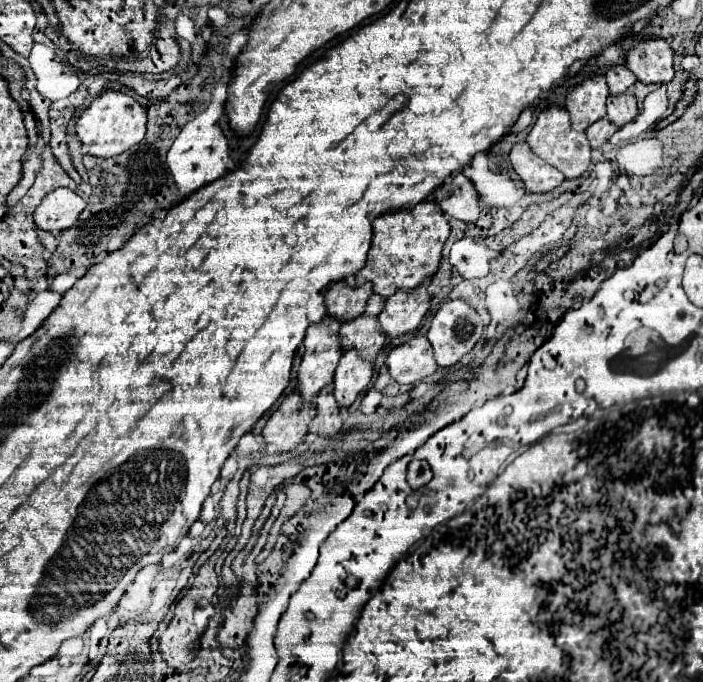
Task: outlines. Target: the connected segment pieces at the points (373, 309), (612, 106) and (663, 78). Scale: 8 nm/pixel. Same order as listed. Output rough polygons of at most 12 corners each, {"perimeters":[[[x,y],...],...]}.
{"perimeters":[[[373,295],[363,315],[341,323],[343,351],[375,361],[385,335],[377,323],[383,297]],[[631,91],[607,99],[607,117],[619,129],[637,115]],[[649,39],[627,53],[641,83],[673,79],[673,51]]]}

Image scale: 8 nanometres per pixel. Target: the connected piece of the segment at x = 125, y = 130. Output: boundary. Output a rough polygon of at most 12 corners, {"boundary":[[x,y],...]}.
{"boundary":[[103,91],[79,117],[89,155],[109,159],[145,137],[147,113]]}

